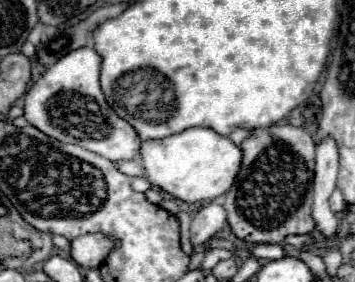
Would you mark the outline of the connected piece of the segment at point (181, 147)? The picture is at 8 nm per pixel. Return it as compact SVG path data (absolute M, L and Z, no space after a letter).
M192 127L178 135L142 143L142 165L152 185L186 203L214 201L230 191L242 167L242 147L212 129Z

